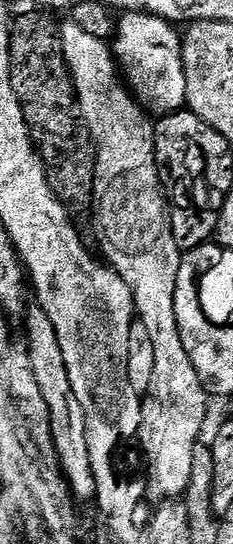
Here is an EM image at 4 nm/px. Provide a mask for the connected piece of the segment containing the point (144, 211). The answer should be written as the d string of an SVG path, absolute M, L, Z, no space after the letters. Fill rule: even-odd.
M67 21L62 24L59 32L61 41L63 42L63 56L67 62L67 68L71 71L71 80L75 82L75 95L79 99L79 108L85 117L85 121L89 125L91 135L95 138L95 146L97 154L95 157L95 198L93 200L93 208L95 207L95 231L99 234L99 247L103 250L102 258L106 260L110 266L115 268L115 271L125 281L125 285L129 285L129 289L135 298L135 310L137 312L138 322L145 325L146 331L149 332L149 337L153 337L153 381L151 382L151 390L143 399L143 416L141 417L141 425L139 426L139 434L137 436L137 443L143 446L143 451L147 454L147 463L151 468L147 471L147 483L145 482L145 491L148 496L151 495L155 501L175 501L187 491L187 486L191 483L191 474L195 471L195 446L199 443L199 434L203 431L203 422L207 419L207 402L209 396L206 389L203 388L203 379L197 373L197 369L193 369L193 361L189 361L189 353L185 353L185 345L181 345L181 333L177 325L177 313L175 312L175 290L177 289L177 273L179 266L183 260L183 255L179 250L177 241L173 237L173 229L171 228L171 211L169 210L169 200L165 194L163 183L159 180L159 166L155 160L155 123L152 116L137 102L134 94L125 86L124 80L121 78L120 68L117 66L117 60L113 54L112 48L106 42L97 37L93 37L89 33L85 33L85 29L81 29L81 25Z

